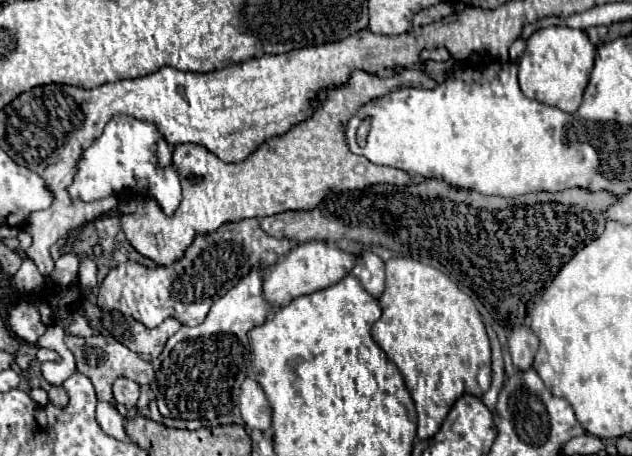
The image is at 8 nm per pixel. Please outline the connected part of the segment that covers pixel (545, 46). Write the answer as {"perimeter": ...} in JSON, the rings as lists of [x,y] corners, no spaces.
{"perimeter":[[[545,27],[535,31],[527,39],[525,53],[519,61],[519,85],[521,91],[539,103],[557,107],[567,113],[575,113],[583,101],[583,91],[593,69],[595,45],[587,33],[569,27]]]}

